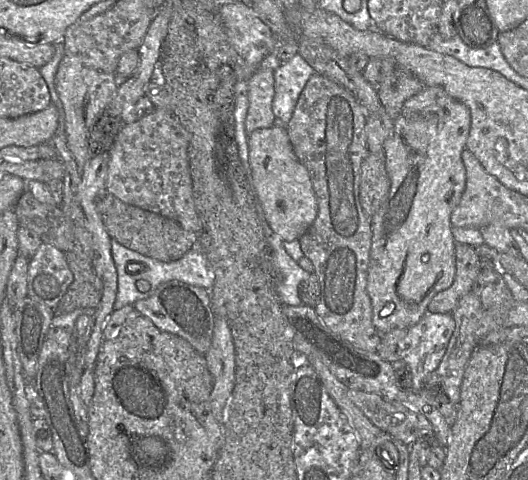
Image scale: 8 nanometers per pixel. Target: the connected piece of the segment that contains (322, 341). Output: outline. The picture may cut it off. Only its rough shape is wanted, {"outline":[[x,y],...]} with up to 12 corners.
{"outline":[[282,304],[297,356],[350,389],[418,411],[442,447],[451,427],[393,364],[330,331],[311,306]]}

